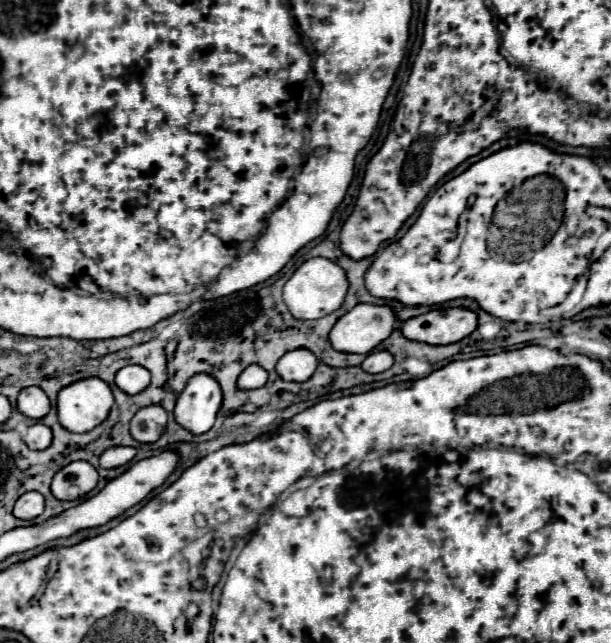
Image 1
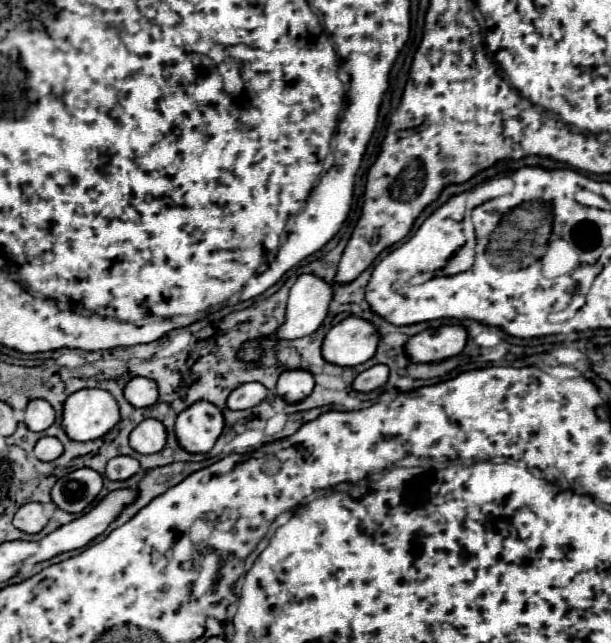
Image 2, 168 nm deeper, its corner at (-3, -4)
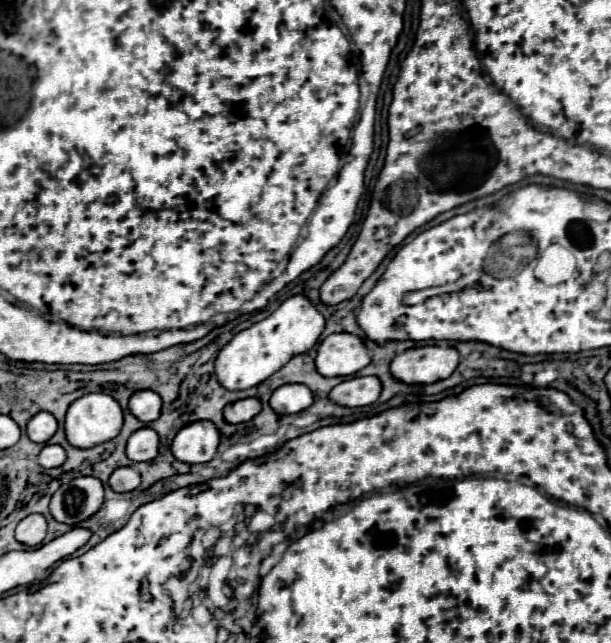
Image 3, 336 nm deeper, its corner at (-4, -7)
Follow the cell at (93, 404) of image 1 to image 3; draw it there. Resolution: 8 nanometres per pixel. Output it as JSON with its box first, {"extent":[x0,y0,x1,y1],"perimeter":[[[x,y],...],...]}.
{"extent":[66,394,122,448],"perimeter":[[[86,394],[66,412],[66,438],[76,448],[92,448],[118,436],[122,408],[108,394]]]}

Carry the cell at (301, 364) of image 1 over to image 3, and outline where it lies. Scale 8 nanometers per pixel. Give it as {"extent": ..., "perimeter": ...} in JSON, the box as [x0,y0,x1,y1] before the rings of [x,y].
{"extent":[270,384,312,414],"perimeter":[[[284,384],[272,392],[270,406],[276,414],[298,414],[312,404],[312,390],[304,384]]]}

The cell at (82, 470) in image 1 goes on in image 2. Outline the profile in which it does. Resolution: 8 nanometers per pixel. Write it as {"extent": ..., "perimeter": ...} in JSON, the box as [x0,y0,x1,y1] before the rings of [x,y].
{"extent":[51,469,103,513],"perimeter":[[[77,469],[73,479],[59,479],[51,491],[53,503],[67,513],[81,513],[101,493],[103,481],[97,471]]]}

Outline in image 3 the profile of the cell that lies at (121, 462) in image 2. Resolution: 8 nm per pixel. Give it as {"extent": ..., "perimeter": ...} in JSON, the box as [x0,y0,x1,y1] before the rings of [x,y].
{"extent":[108,466,140,492],"perimeter":[[[120,466],[112,472],[108,484],[114,492],[132,492],[140,486],[140,474],[132,466]]]}

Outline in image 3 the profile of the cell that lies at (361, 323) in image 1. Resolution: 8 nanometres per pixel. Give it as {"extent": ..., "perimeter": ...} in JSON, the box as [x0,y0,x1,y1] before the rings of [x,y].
{"extent":[316,332,370,376],"perimeter":[[[350,332],[326,336],[316,354],[316,370],[322,376],[350,376],[370,364],[364,340]]]}

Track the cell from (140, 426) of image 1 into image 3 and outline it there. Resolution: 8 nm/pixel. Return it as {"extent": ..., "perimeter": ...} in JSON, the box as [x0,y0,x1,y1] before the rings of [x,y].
{"extent":[126,426,160,462],"perimeter":[[[146,426],[146,428],[136,430],[130,436],[126,454],[132,462],[146,462],[146,460],[154,460],[158,456],[158,448],[160,448],[160,436],[156,434],[156,430]]]}

